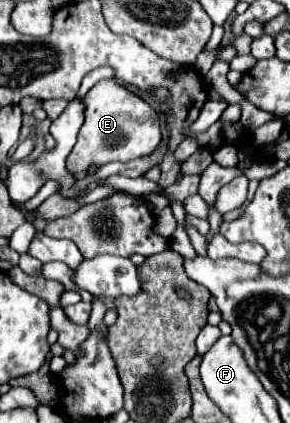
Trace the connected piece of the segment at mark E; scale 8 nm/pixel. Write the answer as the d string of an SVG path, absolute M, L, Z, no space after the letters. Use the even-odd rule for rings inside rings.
M115 79L99 81L85 95L83 105L85 105L85 121L79 129L75 147L67 157L67 169L71 173L87 173L89 167L101 167L111 161L125 163L131 159L139 159L153 153L161 143L159 113L139 95L119 85Z

